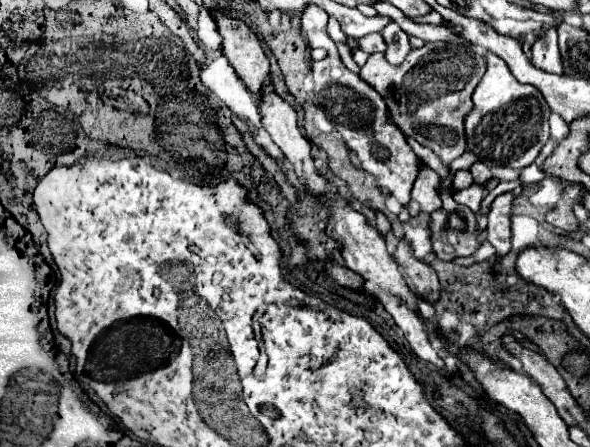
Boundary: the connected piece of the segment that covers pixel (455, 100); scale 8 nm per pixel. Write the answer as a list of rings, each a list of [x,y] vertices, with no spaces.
[[[428,42],[418,50],[410,50],[402,66],[388,64],[384,54],[380,52],[372,54],[366,66],[362,68],[360,78],[378,90],[378,94],[384,98],[394,122],[402,132],[416,138],[422,146],[430,148],[442,160],[444,166],[450,166],[456,158],[460,158],[466,152],[466,138],[462,134],[462,114],[466,114],[466,110],[470,108],[470,94],[482,80],[484,70],[486,62],[480,48],[468,48],[456,42]]]

